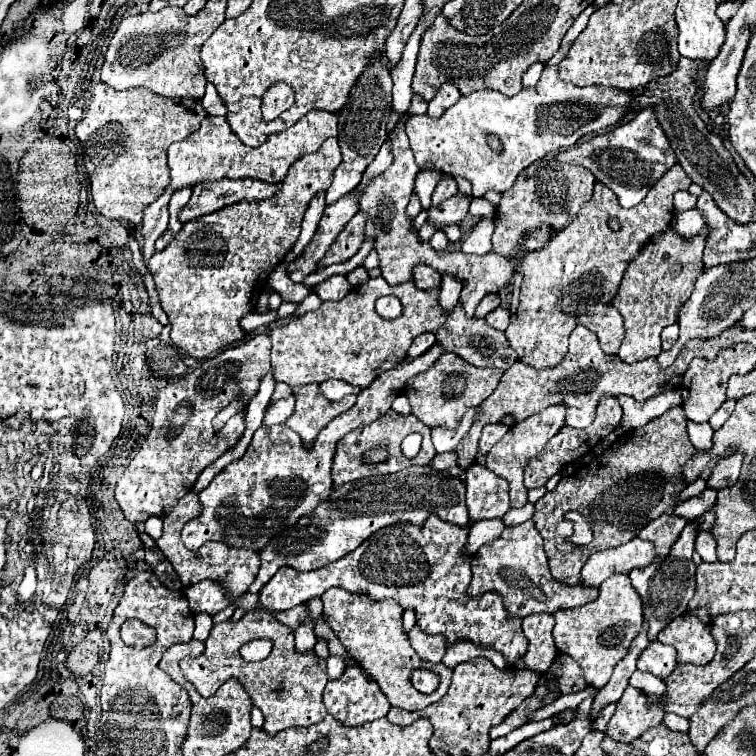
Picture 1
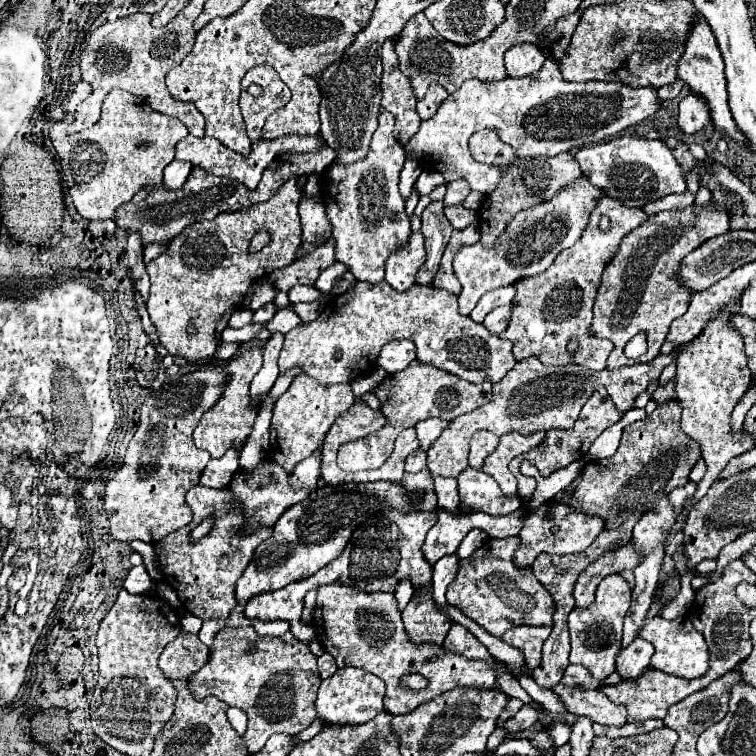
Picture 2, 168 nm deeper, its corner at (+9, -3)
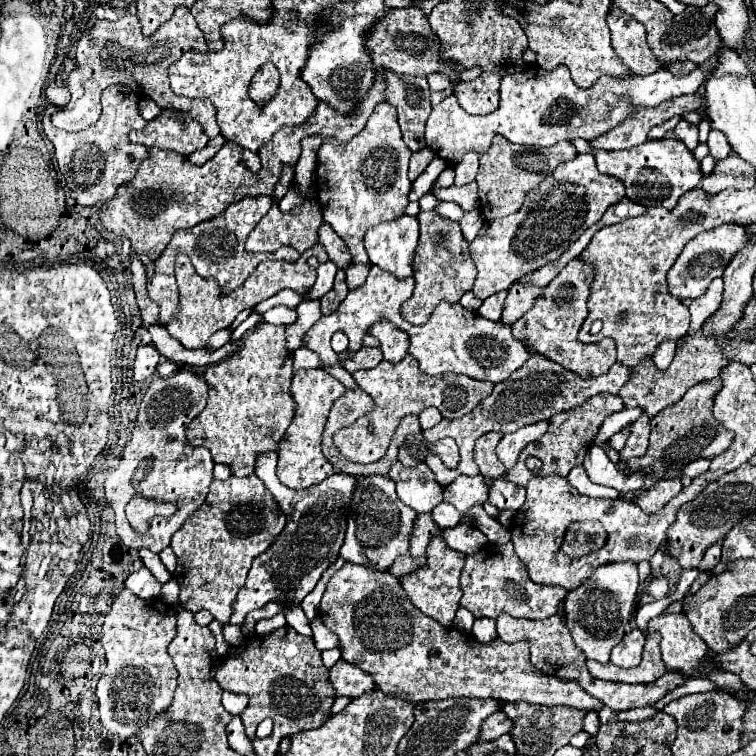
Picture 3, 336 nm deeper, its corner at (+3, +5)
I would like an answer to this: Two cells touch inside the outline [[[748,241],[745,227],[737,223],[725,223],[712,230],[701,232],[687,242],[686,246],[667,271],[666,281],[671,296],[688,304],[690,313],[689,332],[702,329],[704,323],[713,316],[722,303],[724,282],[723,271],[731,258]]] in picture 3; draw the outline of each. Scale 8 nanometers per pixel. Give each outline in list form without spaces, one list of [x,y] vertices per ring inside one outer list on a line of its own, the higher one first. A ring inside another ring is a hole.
[[[734,222],[725,223],[712,228],[712,230],[701,232],[695,238],[689,240],[673,266],[667,271],[666,281],[671,296],[686,304],[700,298],[715,278],[722,277],[727,263],[731,261],[738,250],[746,246],[747,241],[745,227]]]
[[[722,277],[715,278],[700,298],[690,301],[688,310],[690,313],[689,332],[702,329],[704,323],[713,316],[722,303],[724,282]]]

